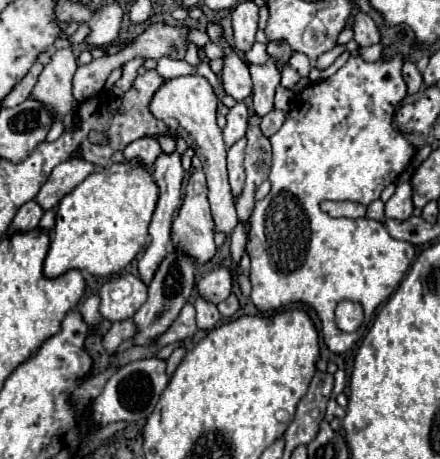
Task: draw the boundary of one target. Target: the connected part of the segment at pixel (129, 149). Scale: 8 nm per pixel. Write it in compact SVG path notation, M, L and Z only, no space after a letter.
M138 138L136 142L130 142L124 148L124 156L126 160L132 158L142 158L142 164L148 166L152 170L152 162L156 160L156 156L160 154L160 144L156 138Z

